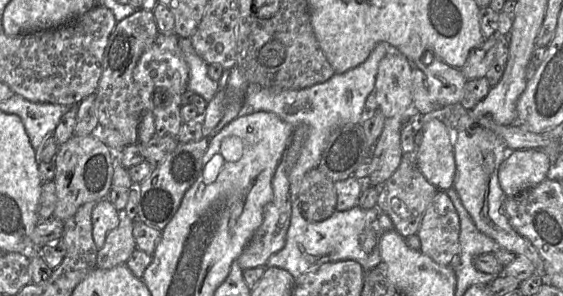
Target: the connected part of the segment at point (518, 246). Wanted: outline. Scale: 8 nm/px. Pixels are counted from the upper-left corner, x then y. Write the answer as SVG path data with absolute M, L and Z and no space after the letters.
M481 126L455 132L453 148L456 164L453 188L477 229L495 240L499 247L529 259L537 268L537 273L543 275L544 263L539 252L513 229L505 211L507 196L499 184L498 172L507 152L513 150L508 149L493 132Z

